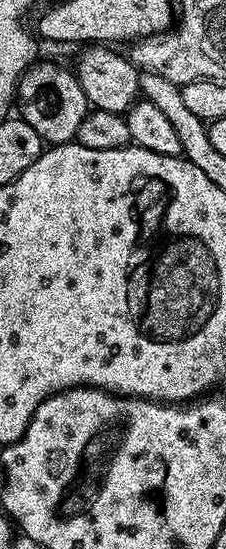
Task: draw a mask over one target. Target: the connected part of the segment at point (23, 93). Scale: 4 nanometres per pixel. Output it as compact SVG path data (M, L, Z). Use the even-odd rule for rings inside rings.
M36 61L28 67L17 84L17 115L43 138L44 144L58 145L72 142L81 121L87 116L89 104L74 70L57 67L53 63Z

